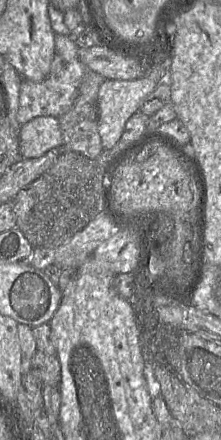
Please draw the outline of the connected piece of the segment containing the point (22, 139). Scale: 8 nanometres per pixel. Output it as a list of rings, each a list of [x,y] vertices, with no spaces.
[[[38,116],[19,126],[19,151],[24,159],[38,158],[48,150],[63,145],[63,137],[58,117]]]

